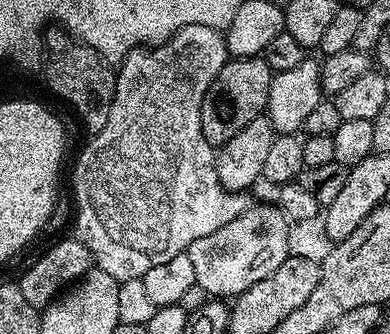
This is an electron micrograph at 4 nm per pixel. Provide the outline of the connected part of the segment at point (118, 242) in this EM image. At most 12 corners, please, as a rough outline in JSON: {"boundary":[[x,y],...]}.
{"boundary":[[186,26],[116,72],[75,235],[118,281],[250,207],[200,107],[230,59]]}

